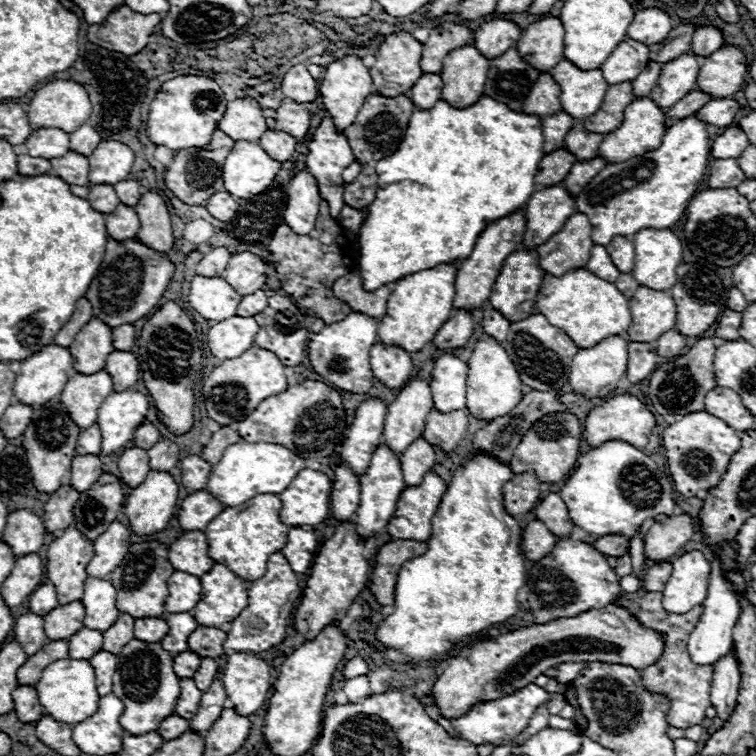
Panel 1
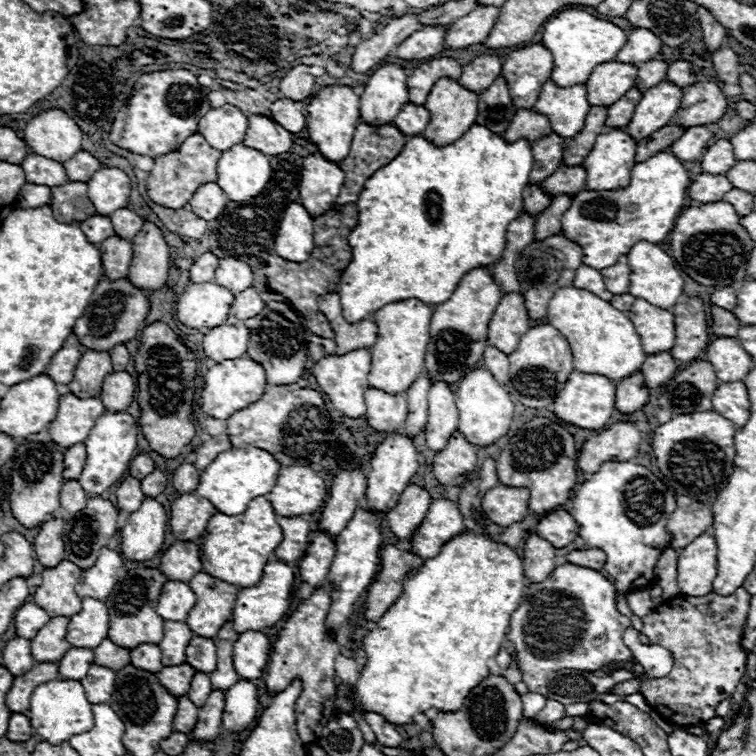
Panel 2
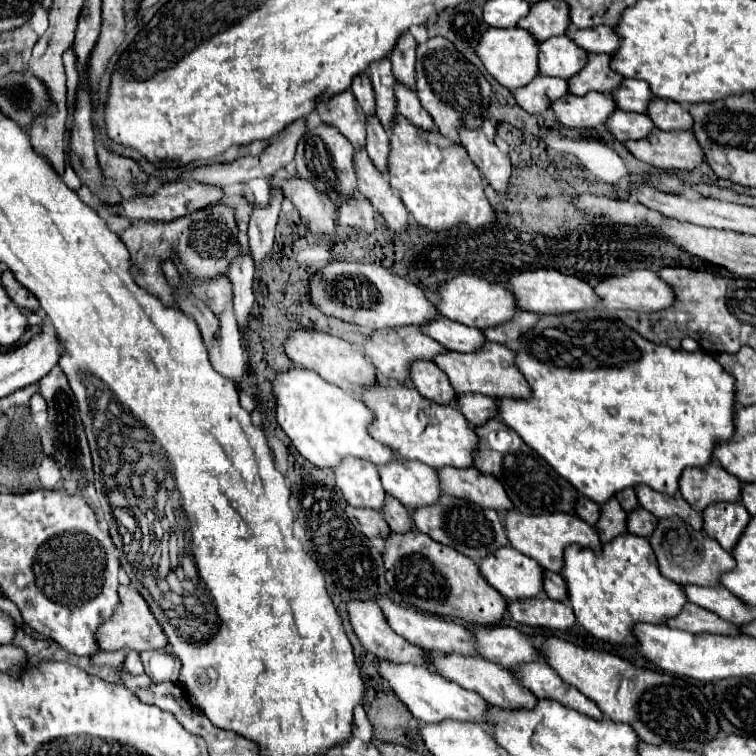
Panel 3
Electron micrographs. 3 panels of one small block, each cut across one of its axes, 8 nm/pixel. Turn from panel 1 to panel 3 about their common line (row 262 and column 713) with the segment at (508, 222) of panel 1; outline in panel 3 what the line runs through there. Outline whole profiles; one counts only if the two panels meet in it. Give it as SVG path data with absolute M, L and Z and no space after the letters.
M710 462L704 468L686 468L682 472L680 494L692 508L704 510L716 502L738 502L740 482L718 462Z

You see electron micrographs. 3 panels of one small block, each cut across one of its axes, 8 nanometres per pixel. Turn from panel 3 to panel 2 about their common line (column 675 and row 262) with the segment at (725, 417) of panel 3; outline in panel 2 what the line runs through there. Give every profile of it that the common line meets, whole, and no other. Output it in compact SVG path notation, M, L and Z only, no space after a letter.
M474 124L462 138L458 138L454 144L450 146L444 146L444 148L436 148L432 146L428 140L424 140L422 136L412 136L406 140L400 156L396 156L390 164L386 164L384 168L380 168L378 172L374 172L374 176L366 182L356 206L358 206L358 224L352 228L350 236L348 236L348 242L352 246L352 260L350 264L346 266L344 274L342 274L342 280L340 280L340 304L342 304L342 314L348 322L356 324L364 318L368 318L370 314L374 314L376 310L380 310L382 306L386 304L392 304L392 302L402 302L402 300L410 300L410 298L416 298L428 306L438 306L442 302L446 302L454 288L458 286L458 282L464 278L464 274L468 274L470 270L474 268L486 268L486 266L492 266L498 258L500 258L500 252L504 250L506 246L506 228L512 220L516 220L520 216L520 210L522 210L522 190L526 188L528 184L528 176L530 176L530 170L532 170L532 150L530 150L530 142L526 140L518 140L518 142L504 142L502 136L496 136L494 132L488 132L488 128L480 128L478 124Z

